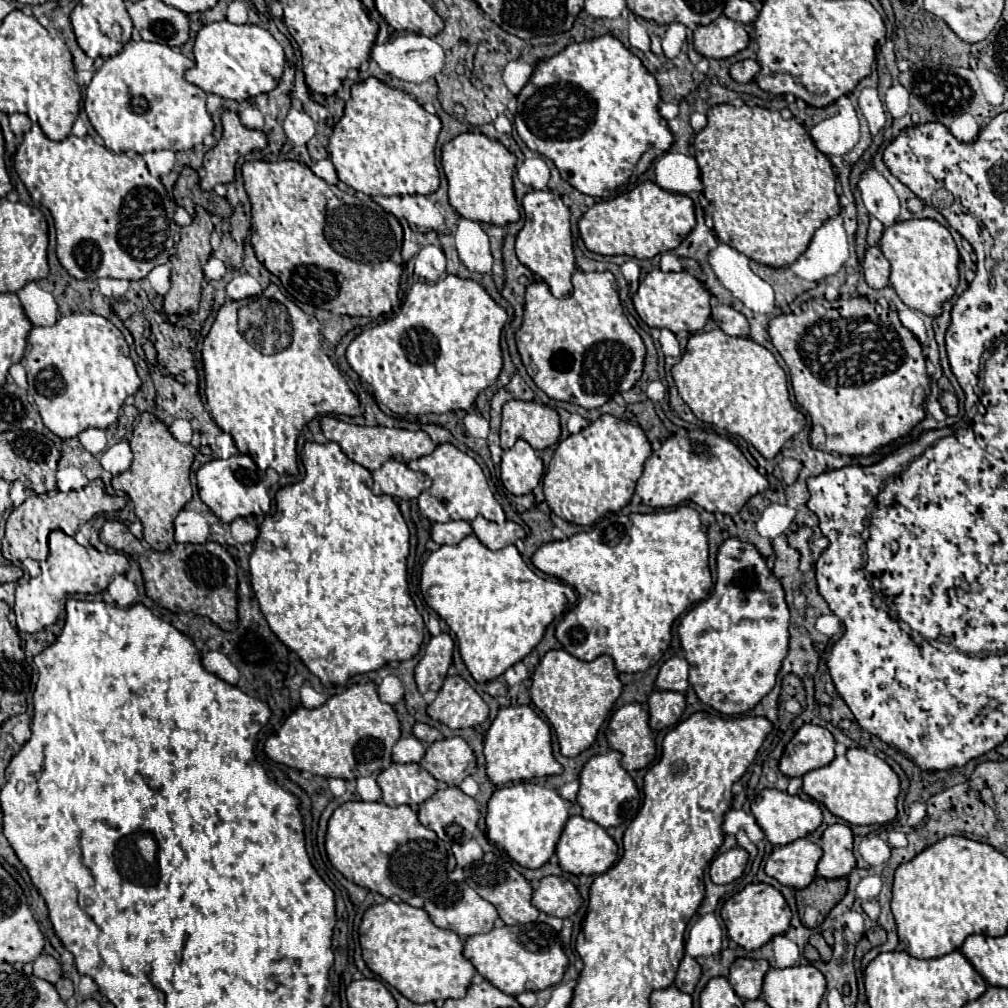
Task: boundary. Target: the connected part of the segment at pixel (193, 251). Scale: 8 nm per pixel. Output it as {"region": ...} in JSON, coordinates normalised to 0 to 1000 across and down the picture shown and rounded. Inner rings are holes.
{"region":[[[195,205],[193,207],[195,213],[191,217],[189,223],[180,225],[180,239],[172,251],[170,259],[170,287],[162,297],[162,307],[168,313],[186,313],[186,311],[193,311],[197,305],[197,297],[199,297],[199,281],[201,281],[201,263],[205,261],[205,257],[209,255],[209,231],[211,231],[211,221],[209,221],[209,213],[201,207]]]}

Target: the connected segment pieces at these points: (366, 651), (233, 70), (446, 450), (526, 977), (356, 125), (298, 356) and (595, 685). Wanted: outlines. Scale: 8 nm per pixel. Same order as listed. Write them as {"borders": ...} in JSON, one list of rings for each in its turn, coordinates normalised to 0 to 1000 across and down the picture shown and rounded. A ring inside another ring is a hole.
{"borders":[[[[324,438],[320,441],[316,439],[303,439],[301,443],[301,451],[299,457],[303,461],[303,473],[293,479],[293,481],[285,481],[281,485],[275,487],[273,491],[273,509],[265,511],[263,517],[257,523],[257,533],[253,537],[253,545],[249,549],[247,555],[247,568],[249,568],[249,582],[255,590],[259,608],[263,610],[269,626],[277,632],[277,636],[281,636],[289,646],[293,646],[301,658],[305,660],[305,664],[318,674],[318,678],[322,682],[334,680],[340,682],[346,672],[356,670],[356,668],[366,668],[366,666],[374,666],[378,664],[382,658],[386,656],[404,656],[408,652],[412,652],[416,648],[418,636],[420,636],[420,612],[414,608],[412,598],[406,590],[406,580],[404,580],[404,551],[406,551],[406,525],[404,519],[396,507],[396,503],[392,501],[392,497],[384,491],[372,491],[370,489],[370,475],[368,469],[354,461],[352,457],[348,457],[334,439]]],[[[213,21],[199,27],[191,47],[193,66],[184,72],[184,78],[203,92],[213,92],[221,98],[243,100],[247,96],[271,90],[281,74],[284,57],[273,37],[255,25],[231,25]]],[[[438,439],[438,441],[434,441],[434,445],[430,449],[408,457],[406,463],[410,467],[418,467],[430,475],[430,481],[416,491],[416,507],[426,517],[430,517],[430,519],[451,517],[451,515],[469,517],[473,511],[479,511],[481,515],[491,517],[491,519],[501,517],[501,509],[499,509],[497,501],[491,497],[477,463],[473,461],[473,457],[469,453],[455,447],[451,441]]],[[[543,916],[501,918],[497,922],[487,922],[485,926],[467,928],[461,934],[459,947],[483,973],[509,989],[519,983],[537,983],[553,977],[564,959],[564,951],[555,938],[555,926]]],[[[372,76],[348,86],[342,112],[330,126],[324,150],[336,180],[362,193],[426,193],[436,188],[432,142],[438,130],[434,114],[424,112],[412,98],[388,88]]],[[[268,282],[259,295],[247,299],[237,307],[237,299],[223,301],[201,340],[201,364],[203,364],[204,405],[211,418],[225,430],[229,430],[237,449],[247,451],[259,465],[271,463],[277,471],[295,471],[295,432],[314,412],[360,412],[356,396],[342,380],[338,368],[328,360],[320,348],[316,318],[311,313],[301,311],[286,297],[274,282]]],[[[561,644],[545,646],[529,668],[527,695],[545,713],[561,751],[570,751],[590,737],[592,727],[604,711],[614,689],[616,676],[604,650],[596,650],[590,656],[582,658],[564,650]]]]}

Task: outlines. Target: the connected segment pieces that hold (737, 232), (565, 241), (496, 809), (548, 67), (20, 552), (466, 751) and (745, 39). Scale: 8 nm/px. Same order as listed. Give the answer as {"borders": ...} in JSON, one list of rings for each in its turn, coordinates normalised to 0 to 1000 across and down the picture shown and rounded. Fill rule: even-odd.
{"borders":[[[[707,104],[701,110],[701,126],[689,134],[689,158],[695,168],[697,193],[703,199],[703,213],[707,217],[709,233],[741,253],[743,257],[763,265],[783,265],[801,247],[809,227],[816,219],[832,211],[834,201],[828,189],[828,172],[824,160],[809,148],[803,130],[787,116],[777,118],[773,110],[759,106],[729,106]]],[[[525,189],[519,197],[521,223],[513,233],[511,249],[519,263],[523,263],[531,273],[535,273],[547,287],[551,295],[563,295],[568,287],[566,273],[570,269],[570,251],[566,237],[566,209],[547,189]]],[[[509,777],[497,781],[483,797],[483,830],[515,858],[535,862],[551,846],[566,801],[568,797],[559,793],[551,783],[533,777]]],[[[596,35],[586,41],[566,43],[555,55],[533,63],[525,82],[513,94],[511,126],[521,144],[547,158],[557,176],[572,189],[602,197],[622,189],[628,178],[640,172],[648,158],[668,144],[662,120],[654,114],[654,100],[654,84],[636,59],[608,35]]],[[[56,479],[56,488],[53,490],[39,490],[29,493],[23,501],[15,503],[13,509],[7,515],[7,525],[5,525],[5,533],[3,533],[3,553],[11,559],[21,559],[23,555],[31,553],[35,557],[46,556],[49,550],[48,542],[45,537],[49,533],[51,527],[61,525],[66,531],[74,531],[78,521],[84,519],[84,483],[82,485],[74,485],[74,487],[59,487]]],[[[445,731],[432,735],[424,743],[418,761],[424,763],[434,775],[441,775],[443,779],[457,779],[467,755],[471,755],[471,749],[463,735],[459,731]]],[[[715,15],[703,25],[691,27],[688,33],[688,47],[697,57],[707,59],[719,59],[733,51],[737,51],[743,43],[743,35],[739,27],[731,21],[721,19]]]]}

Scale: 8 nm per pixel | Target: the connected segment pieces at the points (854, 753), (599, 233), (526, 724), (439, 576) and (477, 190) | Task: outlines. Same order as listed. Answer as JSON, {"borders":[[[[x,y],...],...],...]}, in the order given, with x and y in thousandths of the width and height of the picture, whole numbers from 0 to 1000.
{"borders":[[[[840,743],[838,749],[828,751],[820,761],[797,769],[797,785],[844,818],[876,818],[890,809],[892,771],[876,753],[858,743]]],[[[640,180],[610,197],[590,201],[574,217],[574,229],[584,249],[592,253],[624,253],[632,257],[646,257],[654,251],[672,247],[688,225],[688,199],[682,193],[660,189],[648,180]]],[[[523,699],[497,701],[485,725],[481,727],[483,769],[491,779],[519,775],[541,769],[555,769],[559,761],[549,751],[545,719]]],[[[463,531],[457,539],[445,543],[439,541],[420,561],[418,566],[418,588],[424,600],[445,620],[455,636],[455,648],[461,656],[465,668],[471,676],[483,678],[497,672],[507,660],[517,656],[521,650],[529,646],[529,642],[539,634],[541,624],[555,612],[559,612],[561,604],[564,606],[572,590],[568,582],[561,580],[553,574],[533,572],[517,555],[511,541],[503,541],[495,547],[483,545],[471,531]]],[[[457,132],[439,144],[439,170],[445,180],[445,201],[461,217],[489,223],[503,223],[515,219],[515,203],[509,191],[509,170],[513,156],[491,138],[479,132]]]]}

